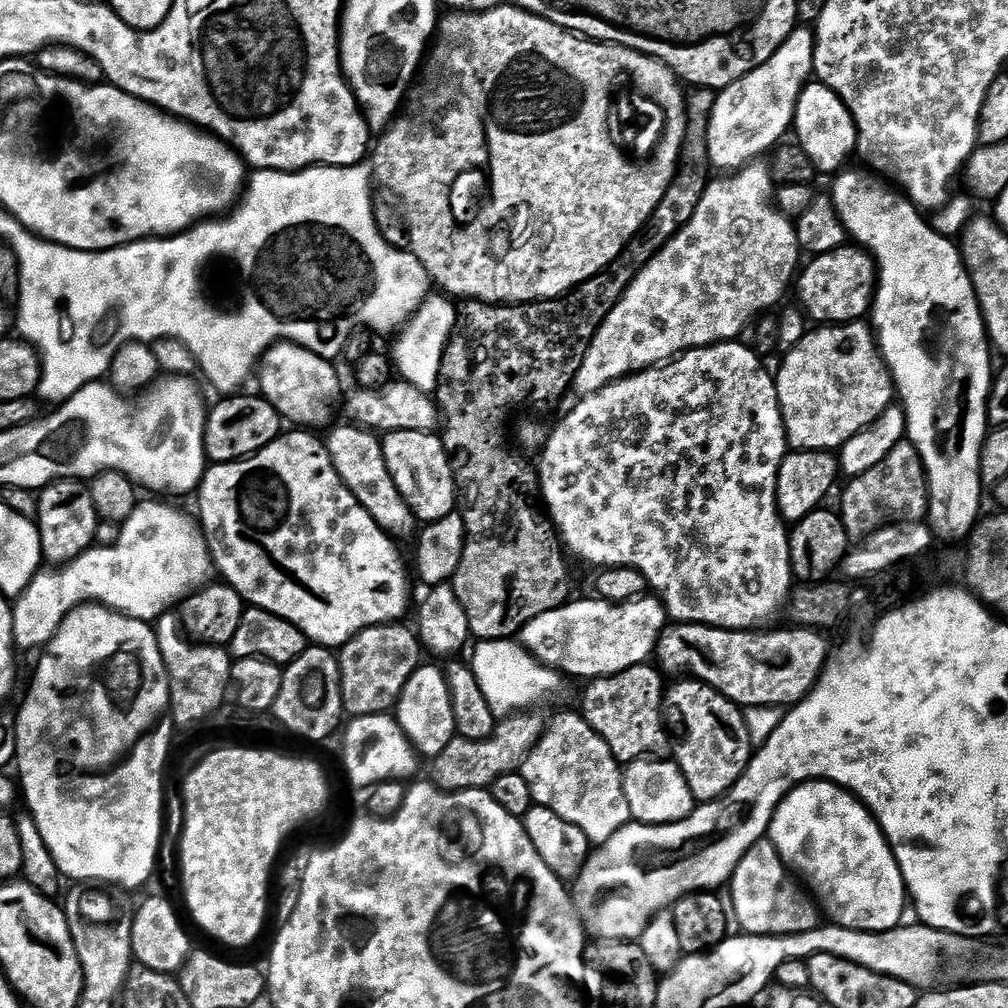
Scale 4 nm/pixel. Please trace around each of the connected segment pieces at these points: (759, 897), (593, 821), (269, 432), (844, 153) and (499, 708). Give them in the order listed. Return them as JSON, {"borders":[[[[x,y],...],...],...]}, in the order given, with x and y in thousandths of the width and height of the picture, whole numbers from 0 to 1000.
{"borders":[[[[761,831],[750,836],[730,856],[724,874],[725,881],[725,908],[728,910],[729,916],[731,913],[738,920],[735,922],[741,928],[787,929],[814,920],[814,902],[808,896],[807,890],[791,876],[787,866],[780,860],[778,852],[774,850],[765,833]]],[[[578,709],[552,710],[545,722],[539,723],[530,743],[519,754],[518,769],[522,780],[526,780],[529,795],[535,801],[550,804],[554,812],[562,812],[573,823],[583,828],[584,834],[598,835],[604,833],[617,818],[628,813],[618,786],[618,769],[615,755],[609,752],[605,740],[590,726]]],[[[226,391],[214,402],[209,402],[202,419],[202,450],[207,457],[223,460],[229,456],[240,456],[244,452],[251,452],[279,432],[280,414],[274,404],[257,391],[238,393]]],[[[803,81],[798,84],[791,97],[788,133],[793,146],[806,158],[807,168],[829,173],[838,166],[841,154],[851,147],[849,121],[845,119],[845,112],[833,100],[830,91],[824,91],[818,83]]],[[[511,634],[477,635],[468,647],[466,662],[472,670],[474,681],[481,690],[485,703],[492,712],[503,712],[519,707],[539,690],[548,690],[556,683],[557,668],[544,663],[524,648],[524,644]]]]}

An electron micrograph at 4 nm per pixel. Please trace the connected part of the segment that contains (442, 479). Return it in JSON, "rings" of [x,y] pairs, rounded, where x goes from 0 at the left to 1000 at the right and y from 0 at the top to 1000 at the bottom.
{"rings":[[[386,429],[384,430],[383,436],[380,438],[379,443],[381,445],[381,457],[385,459],[385,469],[388,470],[389,477],[393,479],[393,485],[401,492],[401,496],[405,500],[406,504],[408,504],[409,510],[413,513],[414,517],[428,518],[431,516],[437,516],[450,507],[454,500],[452,476],[448,472],[448,457],[444,455],[442,441],[436,432],[427,429]]]}

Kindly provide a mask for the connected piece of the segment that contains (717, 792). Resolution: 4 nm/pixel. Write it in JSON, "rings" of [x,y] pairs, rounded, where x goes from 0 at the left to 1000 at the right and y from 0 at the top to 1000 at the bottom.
{"rings":[[[675,673],[670,678],[668,683],[666,680],[660,686],[657,703],[659,717],[665,727],[665,746],[668,746],[670,758],[675,762],[690,796],[713,794],[734,774],[742,762],[742,755],[748,750],[746,730],[742,727],[741,716],[738,715],[739,707],[720,693],[714,683],[704,682],[697,674]]]}

